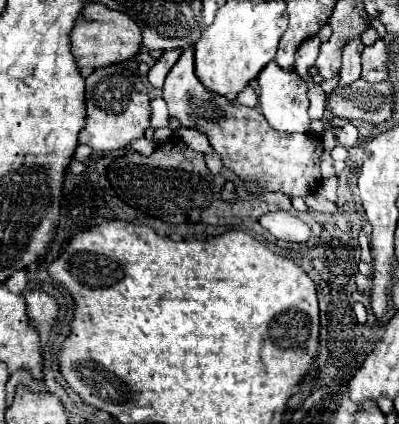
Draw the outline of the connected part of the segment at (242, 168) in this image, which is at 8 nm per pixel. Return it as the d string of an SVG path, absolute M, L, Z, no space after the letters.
M195 47L183 49L177 63L167 73L163 99L167 101L169 115L177 117L183 127L205 131L211 147L223 157L225 167L235 171L249 189L261 187L265 191L281 191L289 197L307 197L321 185L321 139L313 133L275 133L257 107L251 109L241 103L231 105L231 101L221 95L209 93L195 75Z

